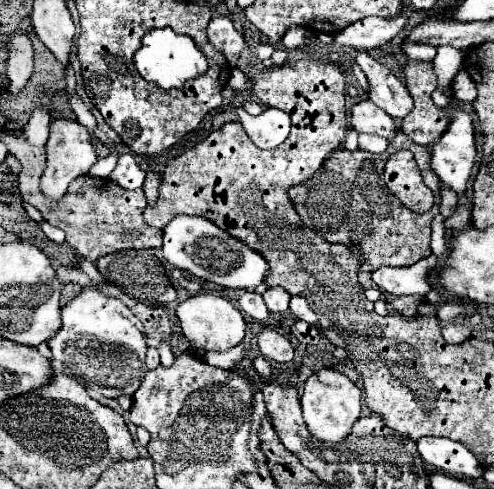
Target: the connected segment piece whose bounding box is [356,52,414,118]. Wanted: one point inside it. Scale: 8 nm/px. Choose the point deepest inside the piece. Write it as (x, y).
(385, 89)

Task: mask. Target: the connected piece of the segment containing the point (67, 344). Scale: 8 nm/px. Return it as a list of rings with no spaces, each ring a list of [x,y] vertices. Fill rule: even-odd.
[[[84,288],[68,306],[62,308],[62,328],[48,340],[48,346],[52,350],[52,358],[56,362],[64,364],[64,372],[78,382],[82,382],[86,388],[106,396],[106,398],[120,398],[120,396],[132,396],[144,374],[146,374],[146,332],[142,322],[116,298],[104,296],[96,288]]]

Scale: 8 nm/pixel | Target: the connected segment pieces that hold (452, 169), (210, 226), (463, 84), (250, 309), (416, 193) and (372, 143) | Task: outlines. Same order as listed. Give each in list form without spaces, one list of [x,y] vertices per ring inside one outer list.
[[[450,96],[450,126],[448,130],[440,136],[440,140],[436,144],[432,144],[430,148],[430,168],[434,170],[434,174],[438,176],[438,180],[448,186],[450,190],[454,190],[456,194],[464,194],[466,190],[466,182],[470,176],[470,170],[474,166],[474,158],[476,158],[476,146],[474,146],[474,128],[472,128],[472,118],[458,108],[456,98]]]
[[[176,216],[164,226],[164,258],[180,270],[188,270],[194,276],[228,288],[258,288],[264,286],[268,274],[268,262],[262,254],[252,250],[248,244],[230,236],[218,228],[212,220],[202,216]]]
[[[460,70],[456,74],[456,78],[452,82],[452,90],[454,90],[454,96],[462,102],[472,102],[476,98],[476,84],[466,70]]]
[[[246,290],[238,296],[238,308],[258,322],[266,322],[268,316],[270,316],[270,312],[268,312],[268,308],[262,300],[262,295],[250,290]]]
[[[410,150],[392,154],[384,170],[386,186],[410,210],[428,212],[434,206],[432,190],[422,182],[422,175]]]
[[[359,134],[358,141],[359,148],[368,152],[386,152],[386,146],[388,146],[388,140],[371,134]]]

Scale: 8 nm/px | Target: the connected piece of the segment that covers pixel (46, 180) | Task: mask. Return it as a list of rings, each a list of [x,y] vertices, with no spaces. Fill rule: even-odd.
[[[66,118],[52,120],[50,138],[46,144],[46,170],[40,176],[40,192],[48,200],[58,202],[66,194],[70,182],[78,176],[86,174],[96,160],[98,160],[98,154],[96,154],[94,144],[90,142],[90,132],[86,130],[86,126],[82,126],[76,120],[66,120]]]

